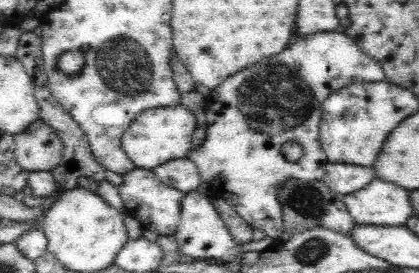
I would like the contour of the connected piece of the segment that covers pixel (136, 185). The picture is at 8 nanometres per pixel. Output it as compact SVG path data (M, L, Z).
M135 168L123 176L119 185L119 194L124 209L140 220L145 230L150 230L158 236L170 236L177 230L180 219L180 199L184 192L160 182L153 171Z

